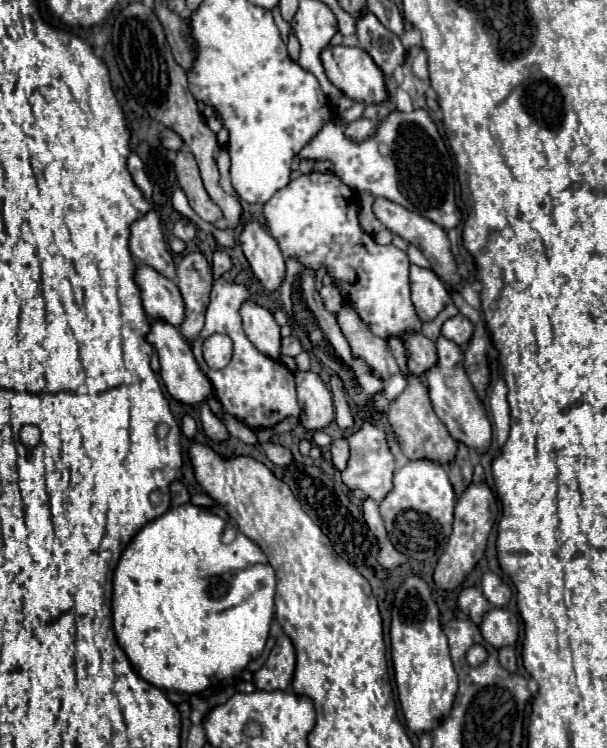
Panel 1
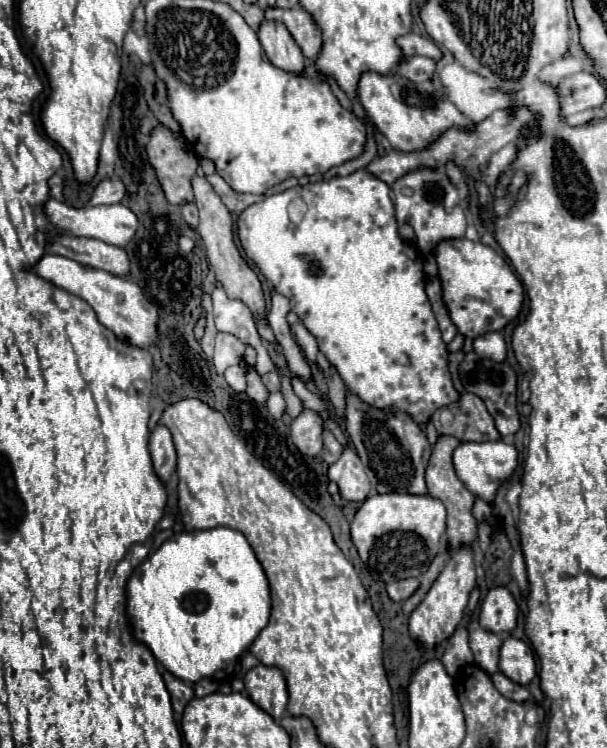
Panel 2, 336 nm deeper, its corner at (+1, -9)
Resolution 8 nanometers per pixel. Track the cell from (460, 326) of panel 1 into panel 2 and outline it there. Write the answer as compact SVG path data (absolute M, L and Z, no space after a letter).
M493 331L493 333L485 333L481 337L477 337L473 341L473 351L479 357L487 357L491 361L503 361L505 359L505 341L501 337L501 333Z

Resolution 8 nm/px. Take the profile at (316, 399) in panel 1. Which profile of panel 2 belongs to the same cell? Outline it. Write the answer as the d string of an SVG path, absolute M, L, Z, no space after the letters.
M303 409L291 423L291 439L295 447L309 457L315 457L323 449L323 417L317 411Z

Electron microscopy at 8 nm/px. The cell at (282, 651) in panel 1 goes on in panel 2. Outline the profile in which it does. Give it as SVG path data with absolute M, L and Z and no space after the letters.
M257 665L245 675L245 691L259 705L267 711L275 721L279 721L287 707L287 683L277 667Z

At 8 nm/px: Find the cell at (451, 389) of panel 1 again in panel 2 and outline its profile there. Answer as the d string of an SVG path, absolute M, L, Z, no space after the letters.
M503 439L481 441L481 443L465 441L465 443L459 443L459 447L453 451L453 465L455 465L457 477L475 497L483 497L483 501L493 503L495 491L505 479L511 477L513 469L517 467L517 449L515 445L505 443Z

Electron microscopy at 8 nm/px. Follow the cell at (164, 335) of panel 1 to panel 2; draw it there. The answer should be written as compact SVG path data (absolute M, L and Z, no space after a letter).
M53 253L43 255L39 265L35 265L35 273L39 273L43 279L53 281L57 287L67 289L69 293L85 299L97 313L99 321L107 329L111 329L121 341L127 341L129 345L135 345L135 347L151 347L157 343L159 311L155 309L155 305L151 305L151 301L147 301L143 291L131 279L117 277L107 271L83 267L77 261L71 261L67 257L53 255Z

